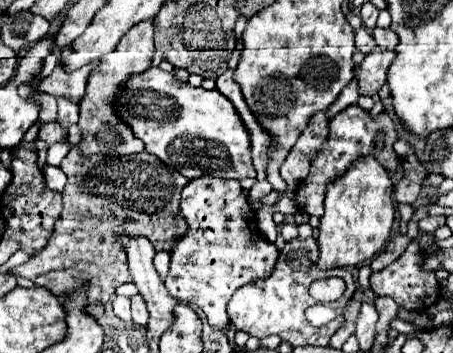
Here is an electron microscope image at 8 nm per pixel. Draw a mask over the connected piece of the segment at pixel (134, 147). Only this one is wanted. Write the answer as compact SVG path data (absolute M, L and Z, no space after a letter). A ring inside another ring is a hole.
M141 21L133 25L119 41L113 53L105 55L99 65L91 71L87 79L87 93L79 103L81 117L79 117L79 127L83 133L83 141L79 143L79 149L83 155L93 155L93 153L119 153L119 155L129 155L129 153L141 153L143 151L143 141L139 141L131 129L115 117L115 107L113 107L113 95L121 89L121 83L125 83L133 73L141 73L151 67L155 47L153 47L153 21Z

